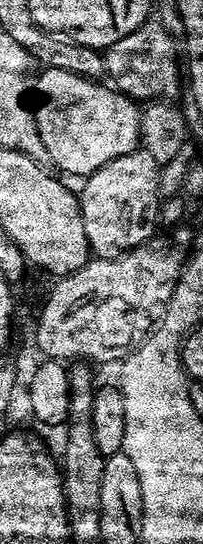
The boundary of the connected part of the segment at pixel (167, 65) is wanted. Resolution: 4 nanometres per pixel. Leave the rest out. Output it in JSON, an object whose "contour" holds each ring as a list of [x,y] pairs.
{"contour":[[[162,22],[144,23],[103,51],[106,78],[124,95],[136,101],[174,100],[179,91],[179,75],[181,79],[181,51],[175,48],[175,43]]]}

